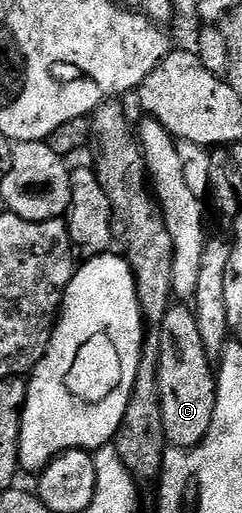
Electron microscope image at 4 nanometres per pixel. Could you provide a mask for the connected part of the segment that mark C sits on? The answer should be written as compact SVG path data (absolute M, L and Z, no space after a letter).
M170 306L167 317L161 322L161 368L159 369L159 393L163 405L163 429L166 440L174 447L198 447L211 429L211 417L215 413L217 381L207 349L199 338L199 325L193 316L192 306Z

